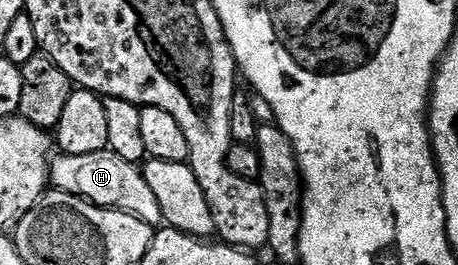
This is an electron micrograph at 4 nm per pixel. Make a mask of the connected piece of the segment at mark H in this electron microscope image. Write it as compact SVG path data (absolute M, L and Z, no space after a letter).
M113 150L86 152L86 156L57 153L50 162L50 182L55 189L70 196L78 196L95 206L138 216L138 220L153 228L164 222L162 208L158 208L154 191L150 189L150 184L146 184L143 169L130 160L122 160L122 156L118 156Z

